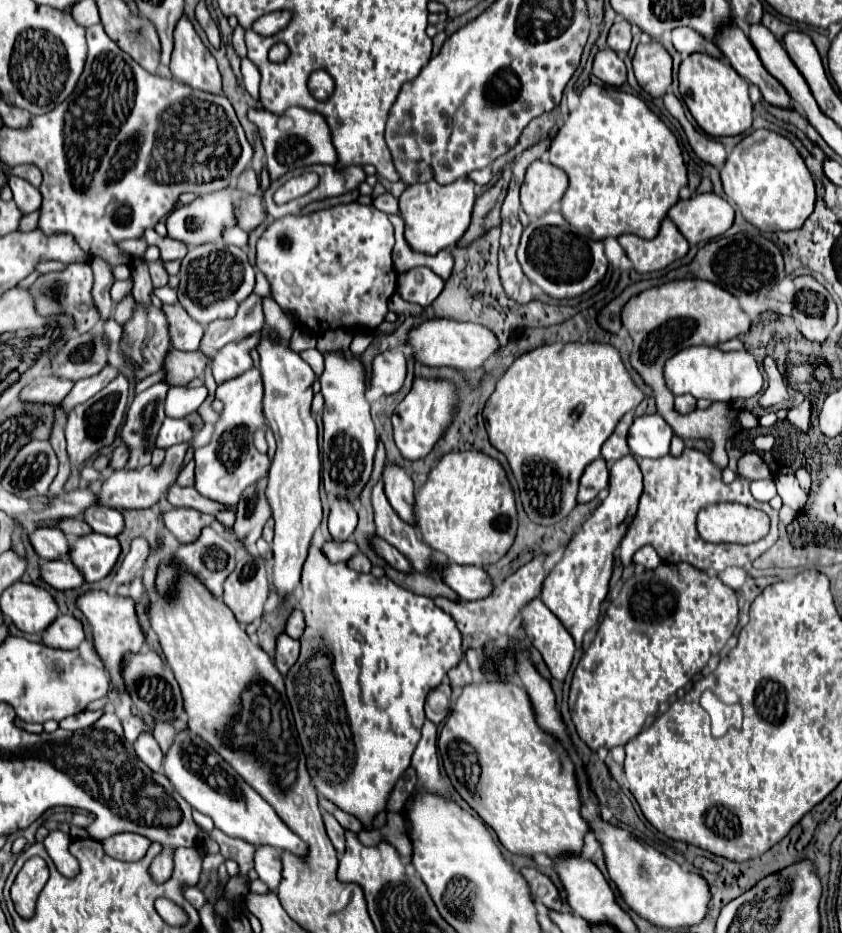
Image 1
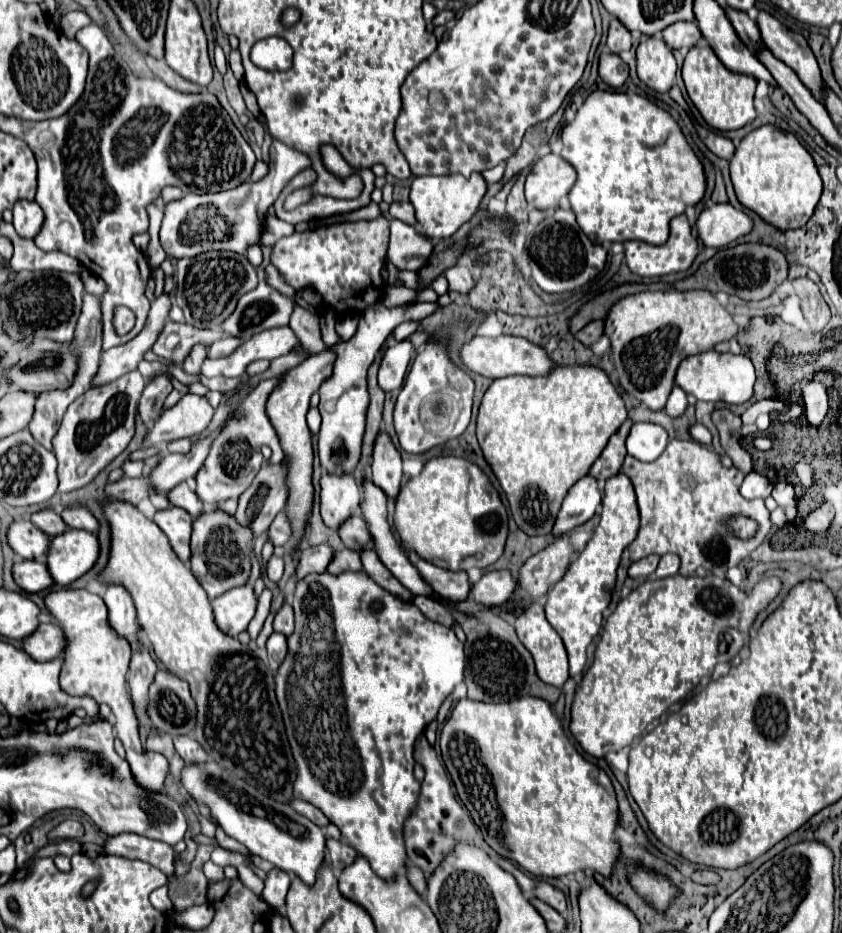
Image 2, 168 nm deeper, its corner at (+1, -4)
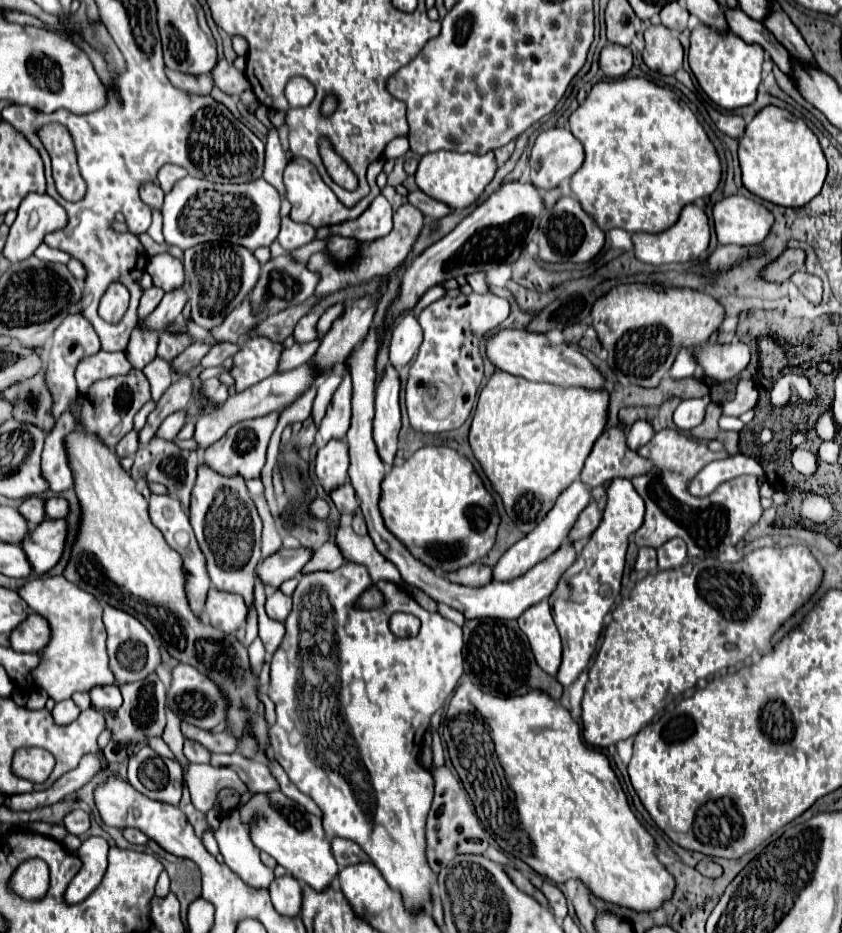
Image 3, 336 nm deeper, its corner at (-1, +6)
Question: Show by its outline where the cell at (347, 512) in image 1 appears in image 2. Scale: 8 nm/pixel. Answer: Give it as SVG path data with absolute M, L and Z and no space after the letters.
M330 474L320 476L320 514L326 526L338 530L354 512L358 512L362 494L352 474Z

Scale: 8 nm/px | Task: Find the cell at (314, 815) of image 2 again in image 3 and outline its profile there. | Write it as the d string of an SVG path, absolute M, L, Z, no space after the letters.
M240 752L232 754L214 754L210 760L212 766L228 766L232 768L238 778L248 786L250 792L270 792L280 790L276 778L272 776L270 768L258 760L250 760Z

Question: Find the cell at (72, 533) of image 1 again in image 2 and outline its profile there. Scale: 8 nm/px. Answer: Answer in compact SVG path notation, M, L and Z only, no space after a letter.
M40 510L40 512L34 512L30 516L32 524L36 528L40 528L42 532L46 532L50 538L62 534L64 530L68 530L68 526L62 522L62 518L54 512L54 510Z

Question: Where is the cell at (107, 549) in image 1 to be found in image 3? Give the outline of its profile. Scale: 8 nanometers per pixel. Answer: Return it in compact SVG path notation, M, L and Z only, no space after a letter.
M46 518L22 542L22 548L28 554L28 560L32 562L32 568L38 576L50 572L60 562L66 546L66 536L68 536L66 520Z

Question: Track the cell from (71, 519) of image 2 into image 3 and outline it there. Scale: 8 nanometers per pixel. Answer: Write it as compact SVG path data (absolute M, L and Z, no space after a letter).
M48 498L46 510L48 510L48 518L68 518L70 504L64 498Z

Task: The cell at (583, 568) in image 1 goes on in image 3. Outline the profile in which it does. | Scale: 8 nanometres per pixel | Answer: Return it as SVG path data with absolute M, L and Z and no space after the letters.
M614 478L608 486L608 502L602 514L600 526L594 530L576 562L562 574L556 590L550 596L552 616L562 636L562 666L556 674L562 686L572 684L578 674L588 666L588 660L596 648L604 616L614 604L614 598L620 594L620 580L624 570L624 558L628 548L628 538L644 522L644 502L634 490L628 478Z

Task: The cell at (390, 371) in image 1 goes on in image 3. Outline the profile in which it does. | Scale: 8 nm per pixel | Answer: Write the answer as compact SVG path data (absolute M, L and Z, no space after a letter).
M406 314L394 328L392 340L390 340L390 364L400 370L406 366L412 356L416 354L418 346L422 342L422 330L414 314Z

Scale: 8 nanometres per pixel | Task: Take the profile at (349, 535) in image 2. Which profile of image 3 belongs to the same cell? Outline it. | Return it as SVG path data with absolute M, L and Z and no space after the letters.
M350 482L344 484L344 486L340 486L340 490L334 490L334 492L330 494L330 498L332 498L332 502L336 504L336 508L338 508L340 514L350 514L350 516L354 516L354 514L360 510L360 504L358 504L358 500L356 500L356 496L354 496L354 490L352 490Z

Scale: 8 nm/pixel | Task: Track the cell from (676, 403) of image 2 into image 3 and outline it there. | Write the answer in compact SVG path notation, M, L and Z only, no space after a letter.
M680 350L680 354L676 356L676 362L670 370L670 376L676 378L676 380L682 380L682 378L692 376L694 370L696 370L696 362L692 362L690 350Z

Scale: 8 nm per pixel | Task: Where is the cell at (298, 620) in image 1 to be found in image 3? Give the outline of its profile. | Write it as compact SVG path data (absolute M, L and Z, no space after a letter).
M280 590L272 592L268 598L266 598L266 614L278 622L284 622L288 618L292 610L292 598L282 594Z

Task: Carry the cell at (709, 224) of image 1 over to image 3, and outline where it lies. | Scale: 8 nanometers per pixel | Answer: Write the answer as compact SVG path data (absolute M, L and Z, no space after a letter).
M740 194L728 196L712 208L714 230L720 244L758 244L772 228L772 214L758 202Z

